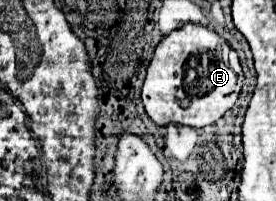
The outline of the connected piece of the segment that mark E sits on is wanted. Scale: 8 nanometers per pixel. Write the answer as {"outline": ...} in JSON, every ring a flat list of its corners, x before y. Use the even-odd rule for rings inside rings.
{"outline":[[187,23,181,29,165,35,157,45,155,55,147,67,147,77,141,89,141,99,147,115,157,125,189,125,195,129,213,125,221,119,237,101,243,85,243,69,237,53,215,31],[189,99,189,107,181,107,181,101]]}

